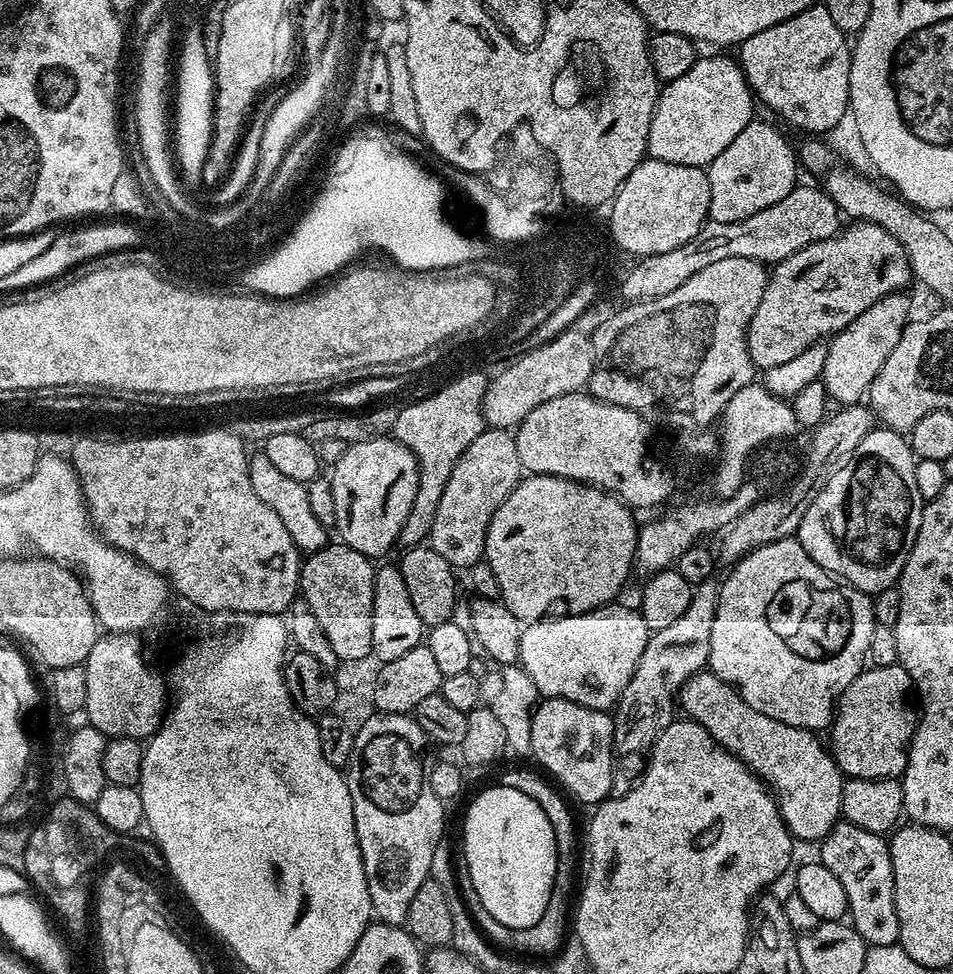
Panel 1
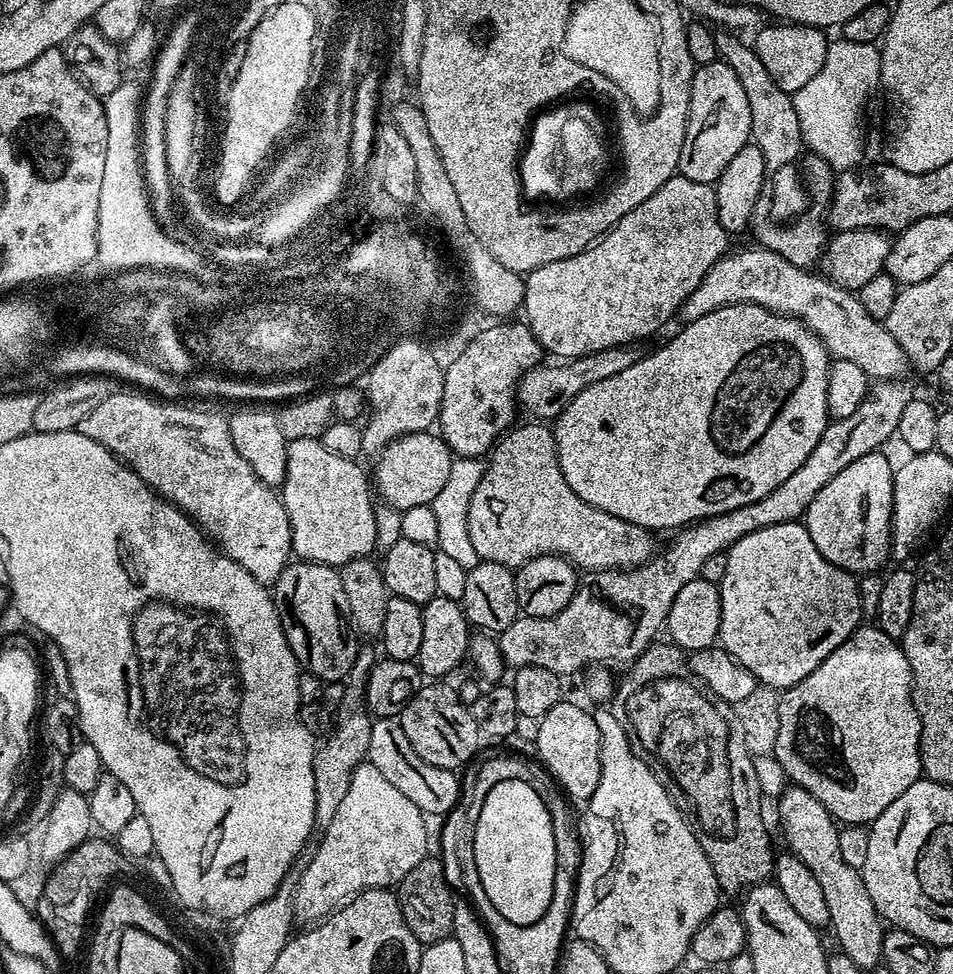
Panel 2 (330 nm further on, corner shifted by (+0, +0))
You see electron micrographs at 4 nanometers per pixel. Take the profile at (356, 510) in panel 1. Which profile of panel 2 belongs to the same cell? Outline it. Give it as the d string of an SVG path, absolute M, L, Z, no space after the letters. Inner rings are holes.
M435 431L406 434L390 442L383 452L379 453L380 488L384 491L383 499L390 506L405 510L410 507L431 505L446 480L451 477L451 466L454 457L448 444Z

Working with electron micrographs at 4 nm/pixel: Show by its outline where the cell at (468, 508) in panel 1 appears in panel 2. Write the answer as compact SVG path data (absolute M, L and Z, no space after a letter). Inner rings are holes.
M544 422L528 423L532 424L524 424L521 428L519 426L513 427L496 441L484 465L481 482L478 483L473 497L470 498L468 514L470 541L473 542L479 559L490 563L501 563L502 566L515 570L523 566L527 560L533 560L539 556L562 556L577 569L594 572L637 568L639 564L644 564L647 560L652 559L658 548L658 544L652 541L653 533L642 526L634 526L634 522L626 522L622 518L614 518L614 514L606 514L606 510L598 510L594 506L582 502L582 498L578 498L578 494L574 494L574 490L570 490L570 482L566 482L566 478L562 474L562 466L558 462L558 454L556 453L556 437L553 429Z

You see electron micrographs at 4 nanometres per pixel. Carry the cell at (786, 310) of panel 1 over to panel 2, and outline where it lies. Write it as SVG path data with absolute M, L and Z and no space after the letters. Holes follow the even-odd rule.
M639 343L623 344L622 346L610 346L606 350L594 350L585 356L577 356L575 358L565 359L563 362L552 362L556 364L541 363L535 368L528 369L523 376L520 377L518 385L518 404L521 409L524 408L529 412L529 417L539 418L544 422L555 421L557 416L562 414L562 410L581 392L586 390L586 386L594 386L594 382L602 382L602 378L610 378L614 374L622 374L622 370L634 366L640 361L642 349Z

